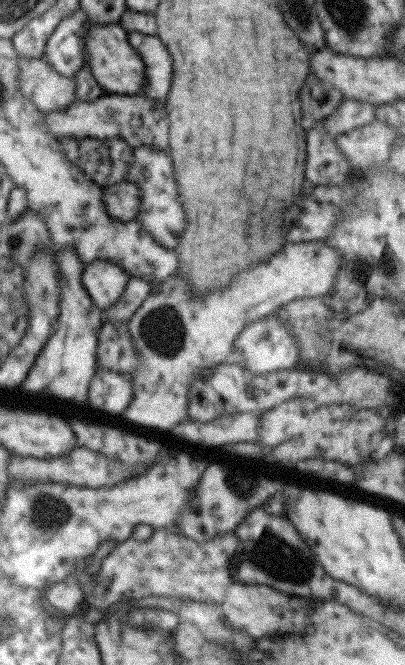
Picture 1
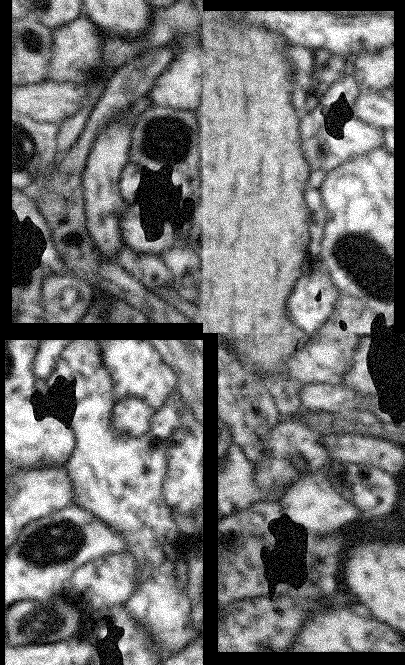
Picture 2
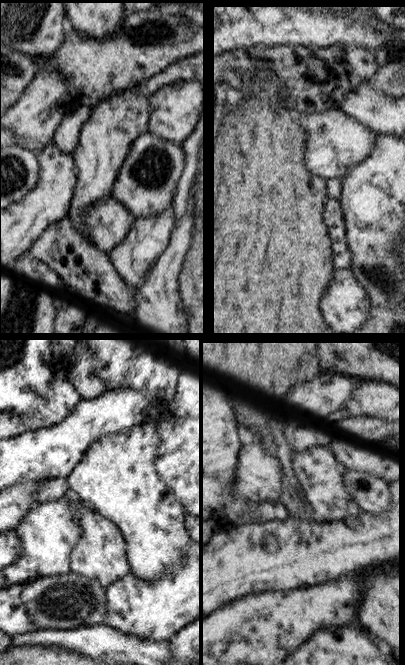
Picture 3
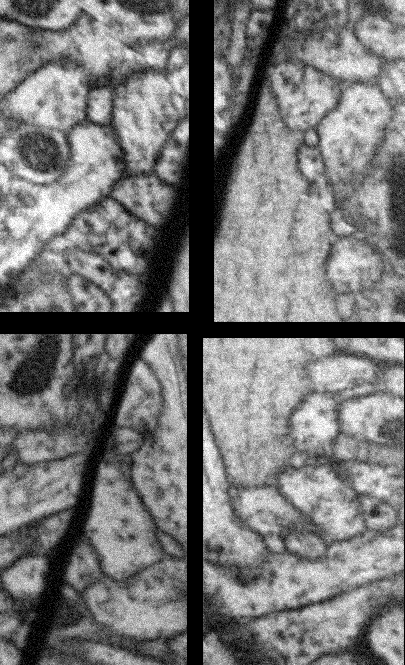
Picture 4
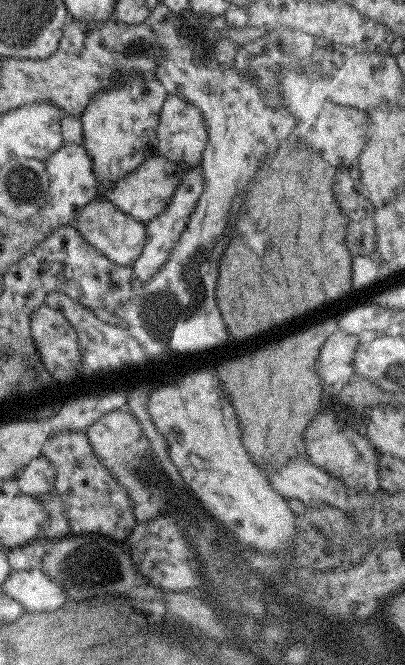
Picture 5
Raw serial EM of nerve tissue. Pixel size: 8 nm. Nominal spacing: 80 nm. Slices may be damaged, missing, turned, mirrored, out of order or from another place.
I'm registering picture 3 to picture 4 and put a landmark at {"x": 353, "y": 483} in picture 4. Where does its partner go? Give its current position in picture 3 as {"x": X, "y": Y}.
{"x": 357, "y": 462}

